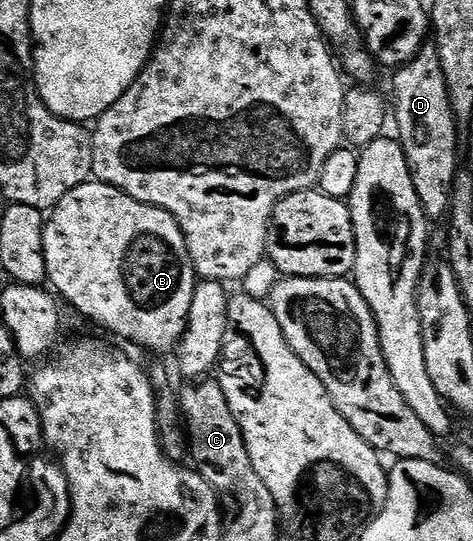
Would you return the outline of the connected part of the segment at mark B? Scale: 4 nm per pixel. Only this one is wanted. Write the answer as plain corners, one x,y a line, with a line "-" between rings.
89,179
84,185
73,187
73,191
69,191
69,195
65,195
65,199
50,210
43,226
43,254
50,288
64,302
67,300
81,316
148,349
153,353
151,355
165,355
161,353
170,349
172,352
178,346
183,332
187,330
197,274
187,250
185,235
169,211
141,203
103,181

